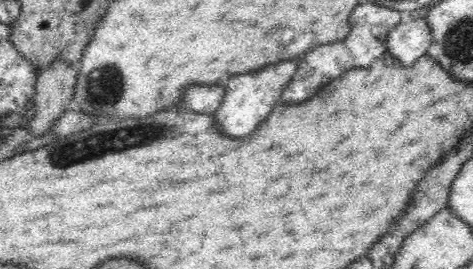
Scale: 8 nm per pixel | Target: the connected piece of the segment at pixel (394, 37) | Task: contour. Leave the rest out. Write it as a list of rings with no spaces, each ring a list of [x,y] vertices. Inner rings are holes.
[[[425,18],[399,23],[388,33],[386,51],[392,61],[398,59],[403,67],[409,67],[426,55],[431,38],[431,30]]]

